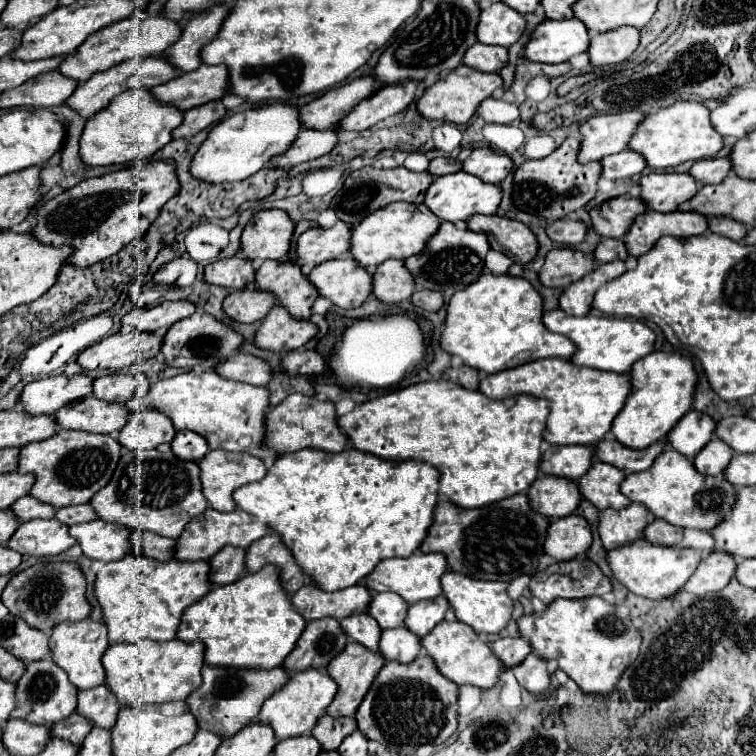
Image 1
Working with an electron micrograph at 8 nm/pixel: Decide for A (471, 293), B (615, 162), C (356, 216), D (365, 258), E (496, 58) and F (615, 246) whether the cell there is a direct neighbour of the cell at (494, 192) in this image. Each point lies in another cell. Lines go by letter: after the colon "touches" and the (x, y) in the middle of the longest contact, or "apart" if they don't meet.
A: apart
B: apart
C: touches (427, 189)
D: touches (431, 211)
E: apart
F: apart

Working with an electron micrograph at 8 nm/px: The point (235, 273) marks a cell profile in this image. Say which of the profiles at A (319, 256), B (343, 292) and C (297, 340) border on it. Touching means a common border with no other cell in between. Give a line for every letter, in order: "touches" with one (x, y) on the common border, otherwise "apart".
A: apart
B: apart
C: apart

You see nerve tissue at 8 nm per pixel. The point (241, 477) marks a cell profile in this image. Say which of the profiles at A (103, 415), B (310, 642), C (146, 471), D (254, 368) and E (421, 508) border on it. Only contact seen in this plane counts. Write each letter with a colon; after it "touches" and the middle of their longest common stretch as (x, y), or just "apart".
A: apart
B: apart
C: touches (201, 486)
D: apart
E: touches (243, 485)

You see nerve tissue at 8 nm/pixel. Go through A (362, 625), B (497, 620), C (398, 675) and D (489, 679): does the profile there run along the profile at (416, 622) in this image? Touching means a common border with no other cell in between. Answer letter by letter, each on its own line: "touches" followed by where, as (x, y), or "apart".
A: apart
B: touches (446, 599)
C: apart
D: touches (431, 629)

